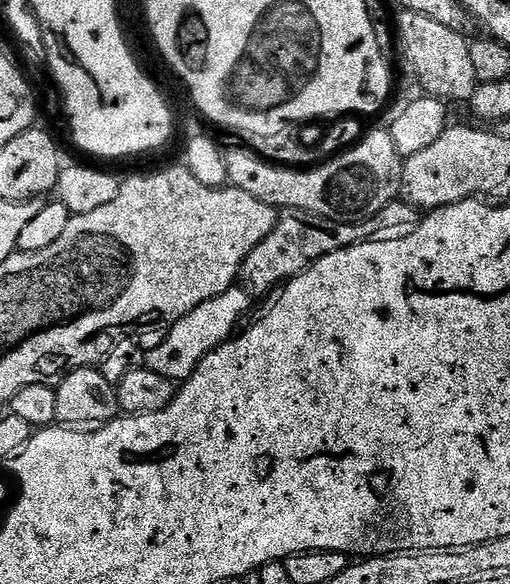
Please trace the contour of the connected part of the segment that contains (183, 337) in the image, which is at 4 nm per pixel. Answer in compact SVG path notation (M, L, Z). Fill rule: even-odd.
M233 286L222 294L218 294L218 298L210 302L202 302L202 306L190 310L178 323L163 333L164 341L161 344L147 349L147 368L162 374L162 378L173 382L187 380L196 371L202 358L206 358L215 348L233 339L237 331L236 323L248 312L248 300L250 301L249 293L239 286Z

